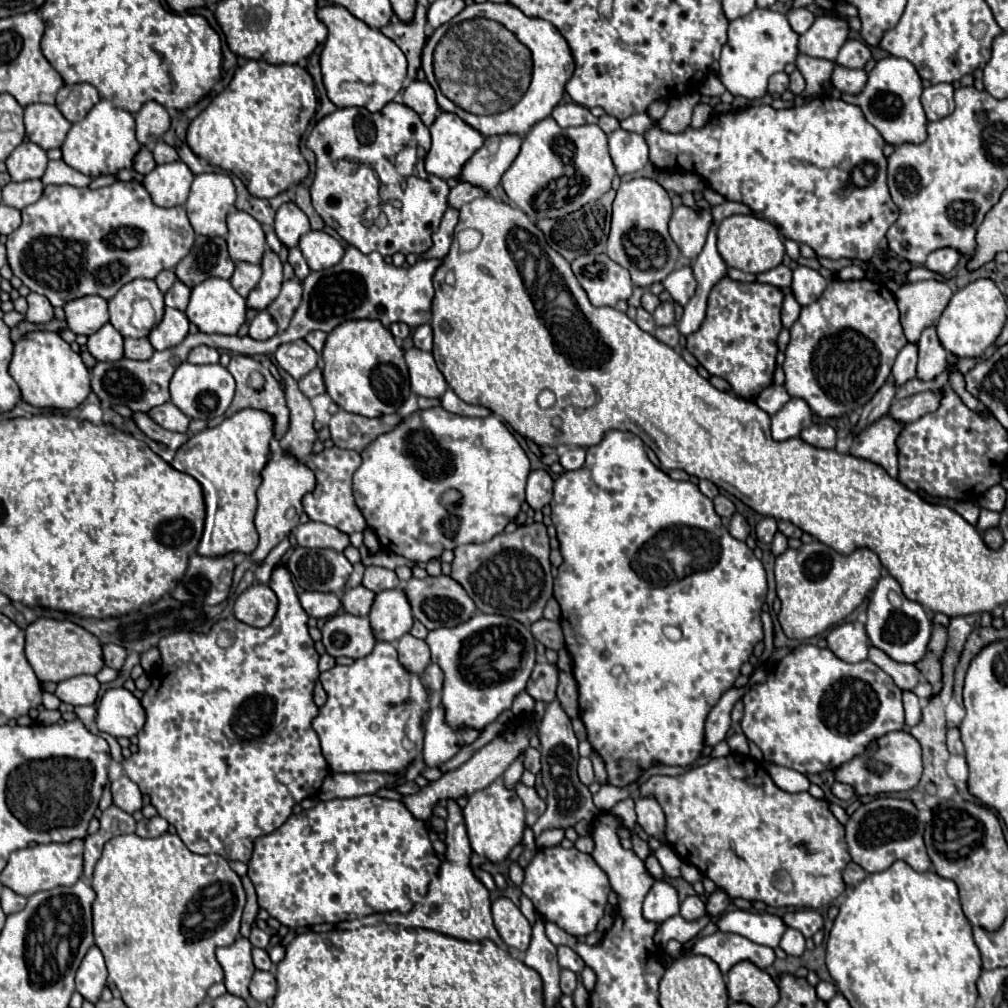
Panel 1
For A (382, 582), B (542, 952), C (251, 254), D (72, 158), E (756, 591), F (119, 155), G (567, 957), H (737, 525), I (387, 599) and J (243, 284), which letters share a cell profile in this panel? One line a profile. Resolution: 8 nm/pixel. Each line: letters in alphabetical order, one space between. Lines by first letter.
A
B
C
D F
E
G
H
I
J

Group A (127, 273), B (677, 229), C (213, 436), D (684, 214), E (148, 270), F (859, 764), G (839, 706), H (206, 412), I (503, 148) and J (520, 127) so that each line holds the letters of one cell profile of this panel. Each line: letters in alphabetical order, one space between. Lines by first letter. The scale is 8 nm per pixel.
A E
B D
C
F
G
H
I
J

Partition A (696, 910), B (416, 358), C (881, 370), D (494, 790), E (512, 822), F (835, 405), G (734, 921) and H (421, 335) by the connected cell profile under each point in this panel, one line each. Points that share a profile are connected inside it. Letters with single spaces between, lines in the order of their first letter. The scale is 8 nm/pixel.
A
B
C F
D E
G
H

